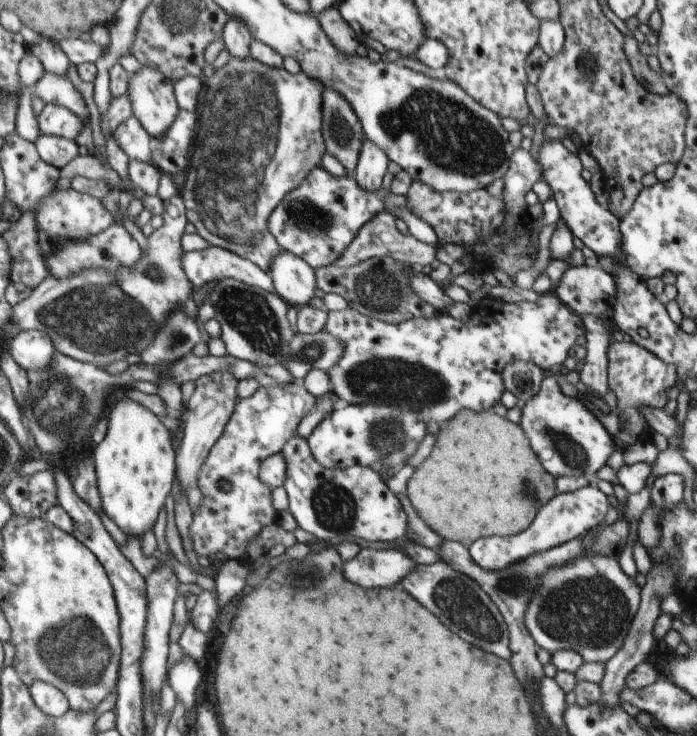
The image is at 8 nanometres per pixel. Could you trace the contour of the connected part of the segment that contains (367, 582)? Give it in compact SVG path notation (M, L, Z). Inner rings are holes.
M363 548L352 560L343 564L346 580L362 588L382 588L396 584L416 566L409 556L390 548Z

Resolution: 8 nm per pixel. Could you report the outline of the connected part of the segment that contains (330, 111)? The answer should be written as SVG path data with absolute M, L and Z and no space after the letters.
M326 88L322 93L322 112L321 134L326 151L335 156L349 173L354 172L366 138L360 119L350 103L332 88Z

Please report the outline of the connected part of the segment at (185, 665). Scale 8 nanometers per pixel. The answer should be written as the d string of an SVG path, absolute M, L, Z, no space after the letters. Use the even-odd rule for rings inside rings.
M186 654L182 662L167 672L167 679L176 696L184 703L186 712L192 710L196 704L196 690L202 682L198 665Z

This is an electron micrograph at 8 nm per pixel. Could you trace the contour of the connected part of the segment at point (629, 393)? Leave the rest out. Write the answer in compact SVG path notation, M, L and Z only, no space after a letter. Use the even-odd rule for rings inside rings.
M633 341L612 342L607 350L608 363L608 384L609 388L616 393L618 412L615 418L624 418L624 428L620 424L620 430L613 432L614 440L618 449L622 445L630 446L635 444L643 429L648 426L644 417L640 414L639 408L642 405L658 407L662 409L668 402L665 390L674 386L677 381L676 364L666 364L649 350L637 345Z

